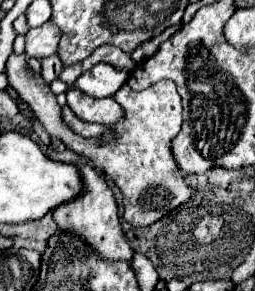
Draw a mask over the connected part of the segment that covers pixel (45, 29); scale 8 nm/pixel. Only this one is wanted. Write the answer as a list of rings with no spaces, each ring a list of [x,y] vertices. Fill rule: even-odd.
[[[46,22],[26,34],[26,54],[34,58],[46,58],[56,54],[60,42],[60,28],[54,22]]]

